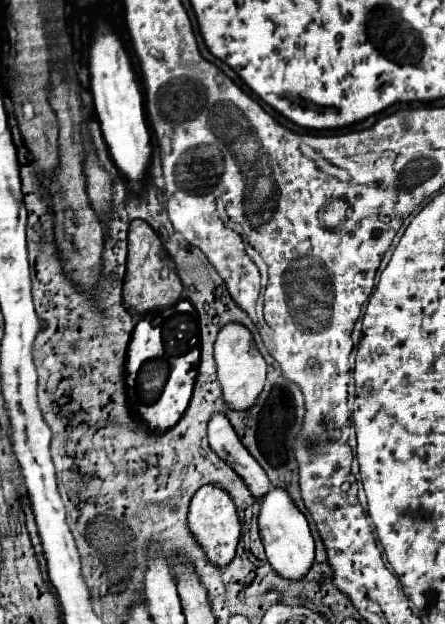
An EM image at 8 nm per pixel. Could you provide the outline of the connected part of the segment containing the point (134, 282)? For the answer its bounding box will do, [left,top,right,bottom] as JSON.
[122,221,182,317]

